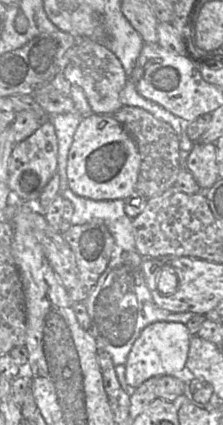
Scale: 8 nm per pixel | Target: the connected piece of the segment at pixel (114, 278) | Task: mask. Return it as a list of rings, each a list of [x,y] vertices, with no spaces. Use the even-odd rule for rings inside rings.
[[[70,189],[62,192],[62,195],[74,208],[72,225],[103,221],[114,237],[115,248],[111,260],[84,304],[90,318],[88,332],[94,338],[97,348],[109,353],[115,366],[125,365],[134,342],[146,326],[159,321],[186,324],[195,313],[172,312],[154,302],[144,279],[143,257],[136,249],[132,219],[125,213],[124,199],[93,200],[78,196]]]

